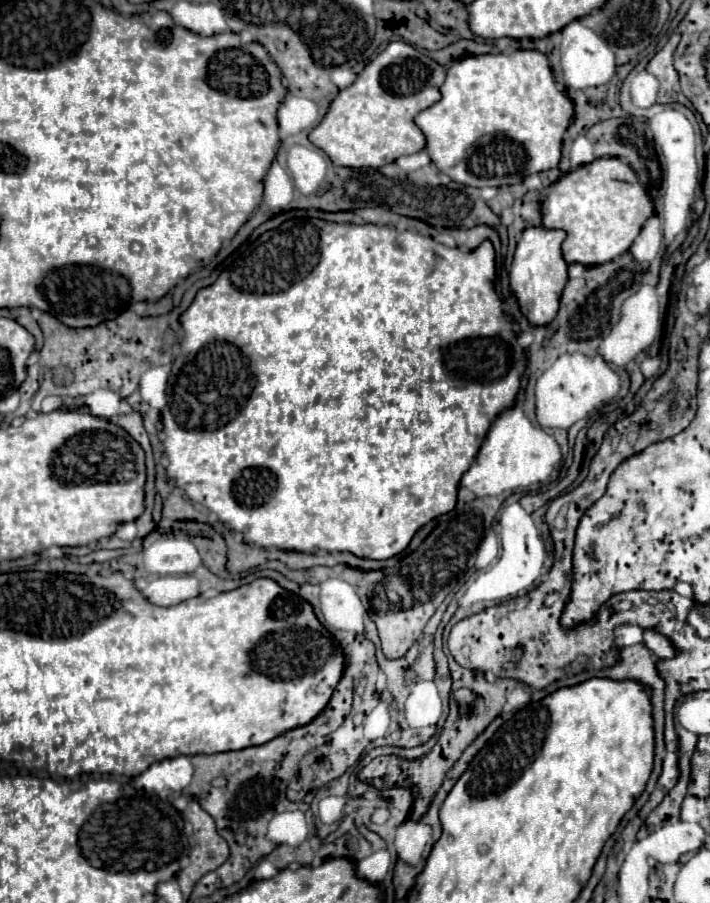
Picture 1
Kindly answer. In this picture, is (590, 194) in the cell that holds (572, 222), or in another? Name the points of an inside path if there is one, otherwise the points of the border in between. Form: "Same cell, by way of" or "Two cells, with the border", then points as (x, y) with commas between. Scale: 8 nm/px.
Same cell, by way of (582, 211)

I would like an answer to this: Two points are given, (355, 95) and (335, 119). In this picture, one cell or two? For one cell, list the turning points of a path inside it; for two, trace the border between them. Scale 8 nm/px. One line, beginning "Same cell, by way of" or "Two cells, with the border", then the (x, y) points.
Same cell, by way of (344, 108)

